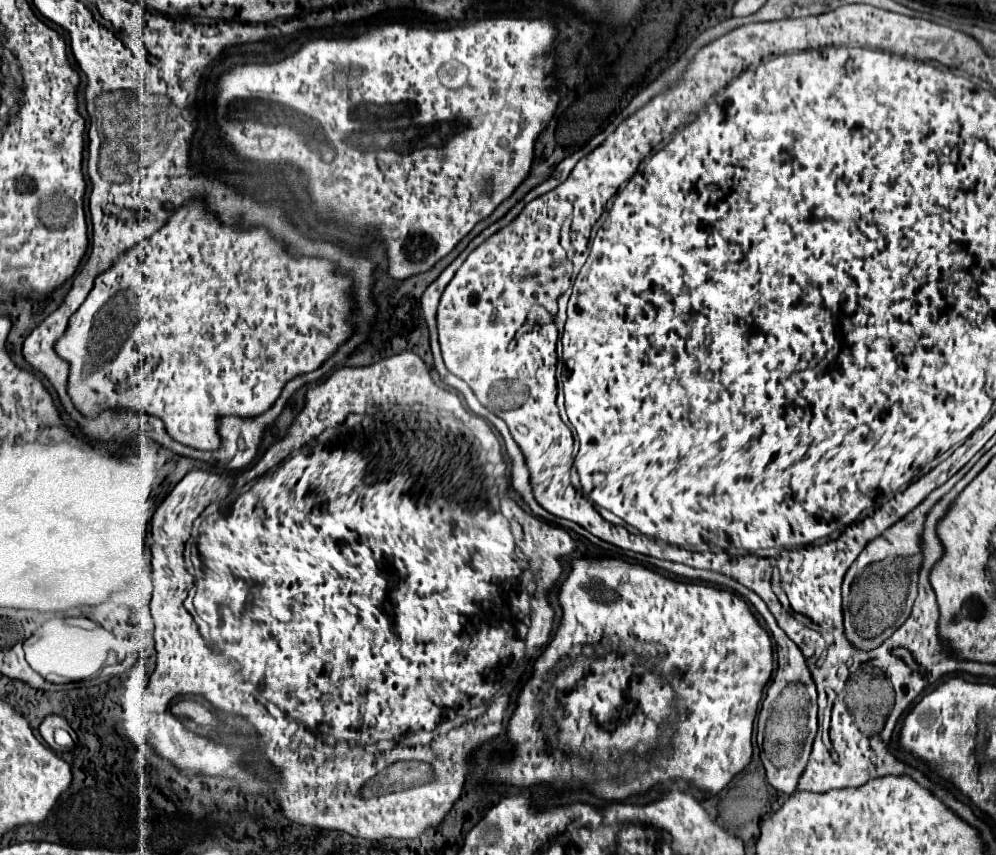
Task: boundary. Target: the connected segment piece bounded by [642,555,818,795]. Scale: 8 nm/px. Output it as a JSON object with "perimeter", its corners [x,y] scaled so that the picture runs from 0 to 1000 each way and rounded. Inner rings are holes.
{"perimeter":[[[645,649],[645,651],[651,651],[647,656],[651,656],[651,661],[657,661],[661,665],[667,665],[671,670],[677,670],[677,673],[685,673],[685,675],[693,675],[693,677],[703,677],[703,680],[709,680],[709,682],[717,682],[721,687],[729,687],[729,689],[735,689],[739,694],[743,694],[745,698],[749,698],[759,712],[761,717],[767,722],[771,736],[775,738],[775,745],[779,750],[779,761],[781,761],[781,782],[777,787],[777,796],[771,806],[771,813],[767,818],[767,825],[765,825],[765,832],[763,832],[763,839],[767,834],[771,834],[771,846],[769,846],[769,853],[767,853],[767,874],[765,874],[765,892],[767,892],[767,899],[769,899],[769,911],[771,916],[779,923],[779,925],[785,925],[785,927],[797,927],[799,918],[801,918],[801,911],[805,909],[809,895],[811,895],[811,885],[813,885],[813,878],[815,878],[815,869],[817,869],[817,862],[819,862],[819,804],[817,804],[817,796],[815,796],[815,789],[809,780],[809,773],[805,768],[805,761],[801,759],[801,754],[797,750],[791,747],[791,743],[779,731],[779,724],[777,719],[773,717],[773,712],[769,710],[769,705],[757,694],[753,691],[751,687],[743,684],[739,677],[731,675],[731,673],[725,673],[725,670],[719,670],[719,668],[705,668],[705,665],[695,665],[691,661],[685,661],[685,658],[675,658],[675,656],[665,656],[665,654],[655,654],[653,650]]]}

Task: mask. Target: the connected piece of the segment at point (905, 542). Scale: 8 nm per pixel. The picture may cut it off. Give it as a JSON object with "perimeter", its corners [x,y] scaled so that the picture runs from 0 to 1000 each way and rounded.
{"perimeter":[[[968,544],[956,560],[946,570],[938,572],[920,595],[916,595],[902,612],[892,616],[884,628],[876,630],[861,654],[853,661],[845,680],[845,715],[847,715],[847,743],[859,759],[880,759],[884,757],[914,719],[916,705],[922,694],[922,663],[926,656],[924,623],[928,616],[928,605],[936,591],[950,579],[976,544]]]}

